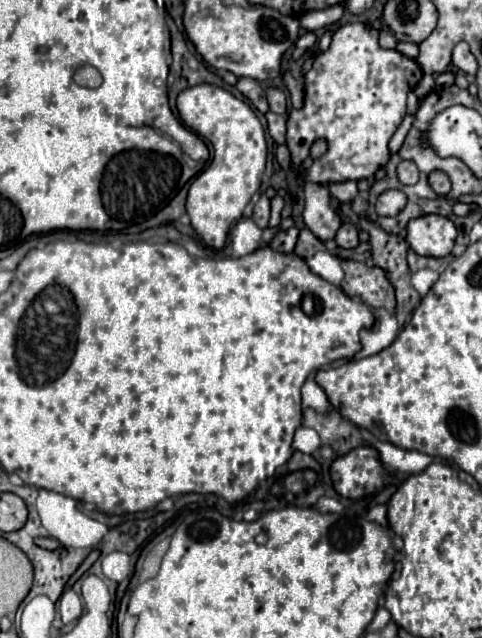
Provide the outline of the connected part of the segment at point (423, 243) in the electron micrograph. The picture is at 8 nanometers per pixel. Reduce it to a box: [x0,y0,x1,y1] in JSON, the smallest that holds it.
[407,216,457,258]

